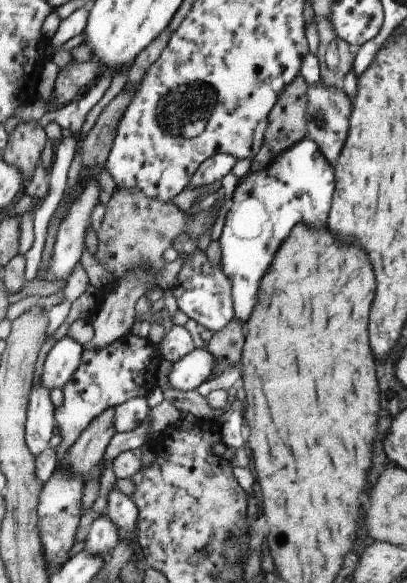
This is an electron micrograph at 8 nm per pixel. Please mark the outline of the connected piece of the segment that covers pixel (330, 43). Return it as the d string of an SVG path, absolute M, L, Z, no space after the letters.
M320 19L317 24L319 44L316 55L319 59L321 80L330 86L343 87L343 77L354 67L356 55L351 53L351 44L339 37L332 21Z

